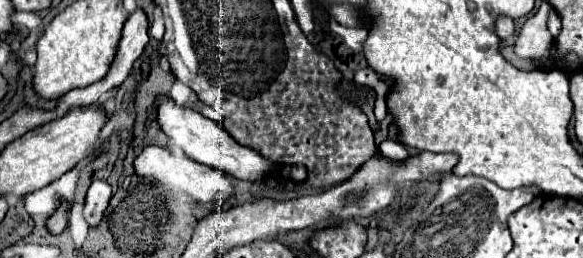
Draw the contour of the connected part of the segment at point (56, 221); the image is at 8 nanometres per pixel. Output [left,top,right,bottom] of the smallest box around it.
[48,203,68,233]

